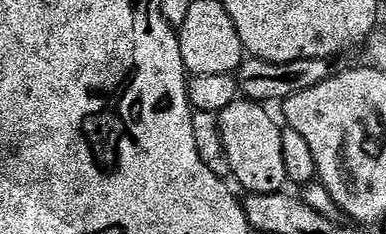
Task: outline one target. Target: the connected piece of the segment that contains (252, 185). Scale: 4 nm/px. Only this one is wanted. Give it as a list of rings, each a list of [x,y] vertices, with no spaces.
[[[237,100],[219,114],[225,156],[229,156],[234,181],[239,181],[247,194],[277,194],[288,185],[285,156],[281,156],[283,130],[267,110],[270,109],[258,102]]]

